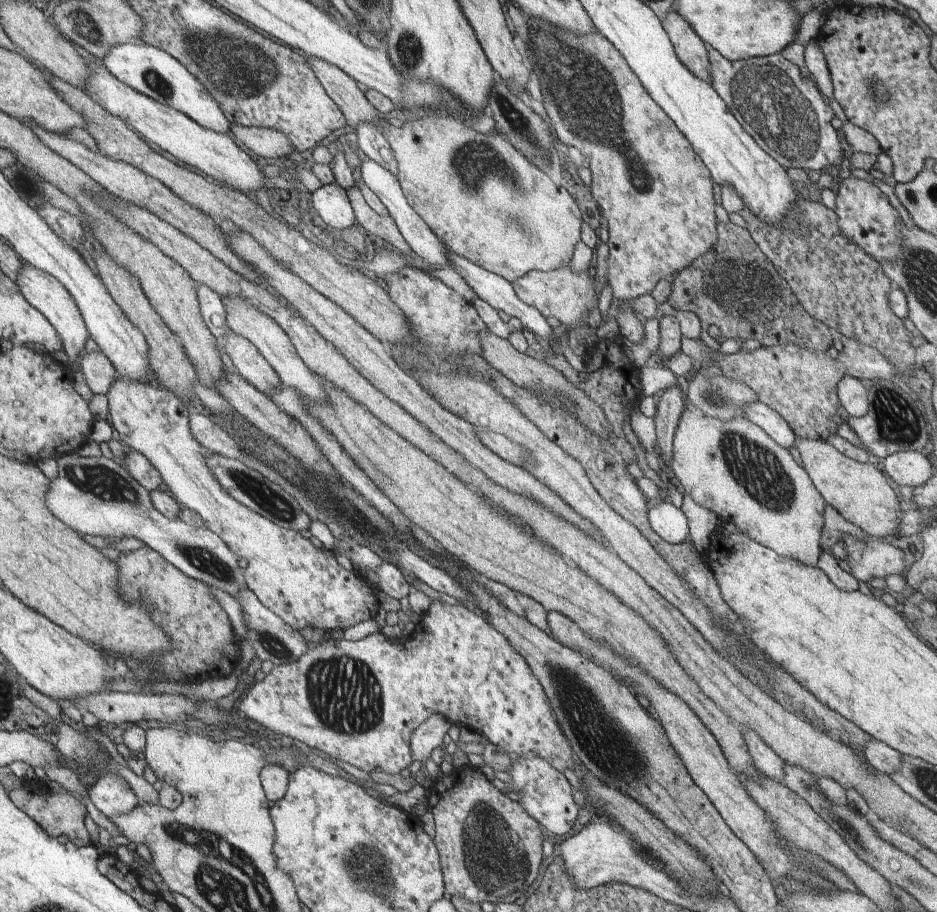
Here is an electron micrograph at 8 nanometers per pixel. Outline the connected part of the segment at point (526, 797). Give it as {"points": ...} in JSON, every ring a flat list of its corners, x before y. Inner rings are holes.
{"points":[[538,757,518,758,513,761,512,771,508,773,513,780,511,787,518,792,521,804,540,824,544,825,546,830,560,836,572,830,578,818,579,808,574,801,573,788,563,773,548,764,548,761]]}

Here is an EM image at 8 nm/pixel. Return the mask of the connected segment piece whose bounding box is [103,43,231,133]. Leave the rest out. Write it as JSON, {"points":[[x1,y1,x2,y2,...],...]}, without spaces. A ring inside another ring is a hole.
{"points":[[121,44,112,47,103,58,108,69,118,80,136,89,139,93,152,97,155,101,170,108,186,113,192,120,219,133,230,130,231,120,222,109,222,105,211,92,171,53,164,52,148,44]]}

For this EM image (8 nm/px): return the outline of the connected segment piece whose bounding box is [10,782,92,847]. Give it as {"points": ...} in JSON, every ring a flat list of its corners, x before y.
{"points":[[34,782,26,785,29,787,27,790,14,789,10,793,10,797,12,800,16,800,16,804,20,804,20,808,24,808,24,812,28,812,28,816,32,816,32,820,36,820,51,837,67,835,70,842,80,847,92,844,84,825,84,816,87,815,87,811,82,801,69,795,63,787,62,793,51,794,50,791,43,791,43,788,39,789]]}

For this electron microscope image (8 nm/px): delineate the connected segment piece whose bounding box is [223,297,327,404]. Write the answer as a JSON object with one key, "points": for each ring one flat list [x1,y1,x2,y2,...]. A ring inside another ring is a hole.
{"points":[[226,297,223,300,229,330,252,342,260,351,260,354,272,365,284,385,294,387,309,400,314,399,325,404,327,394,321,387,318,376,300,358,295,346,291,343,290,337,283,331,283,328,274,319,268,317,266,313,258,310,250,301,242,297]]}

